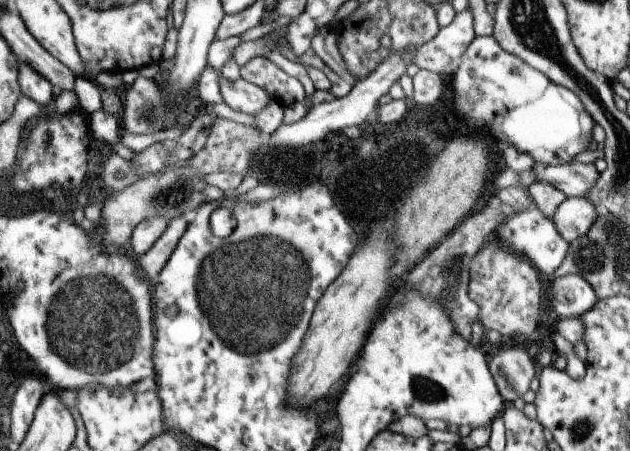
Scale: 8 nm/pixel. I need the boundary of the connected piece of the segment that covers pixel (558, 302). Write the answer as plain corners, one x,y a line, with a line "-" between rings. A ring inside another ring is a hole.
575,273
550,278
548,294
551,308
559,319
578,318
597,300
589,283

